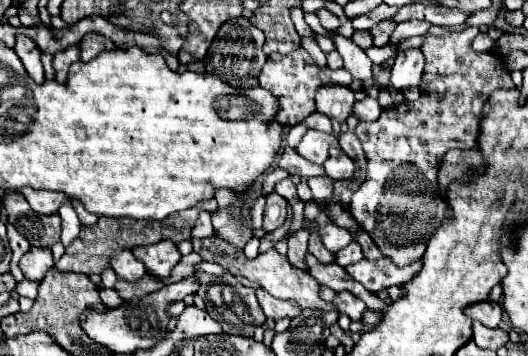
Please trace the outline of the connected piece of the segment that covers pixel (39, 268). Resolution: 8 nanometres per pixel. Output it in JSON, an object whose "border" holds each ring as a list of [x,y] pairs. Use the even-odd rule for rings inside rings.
{"border":[[[31,247],[19,261],[21,271],[25,273],[27,279],[33,281],[41,281],[43,275],[53,267],[53,255],[51,249],[43,249],[43,247]]]}

